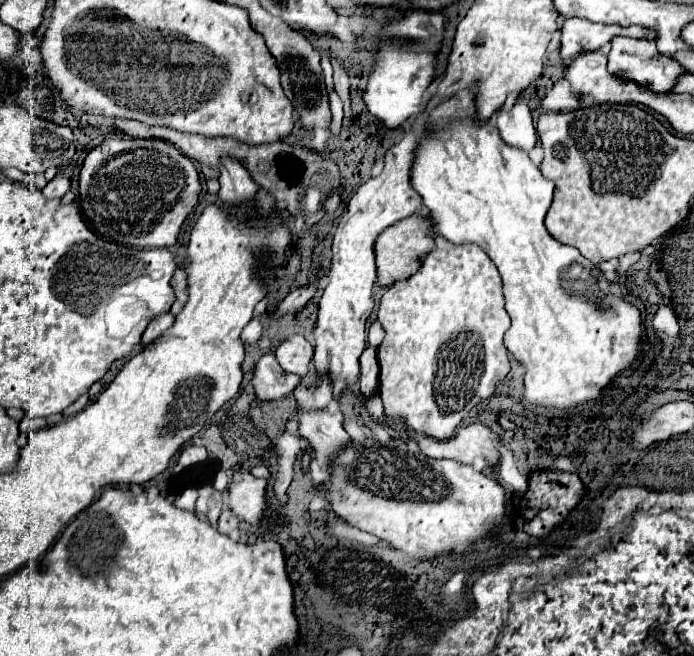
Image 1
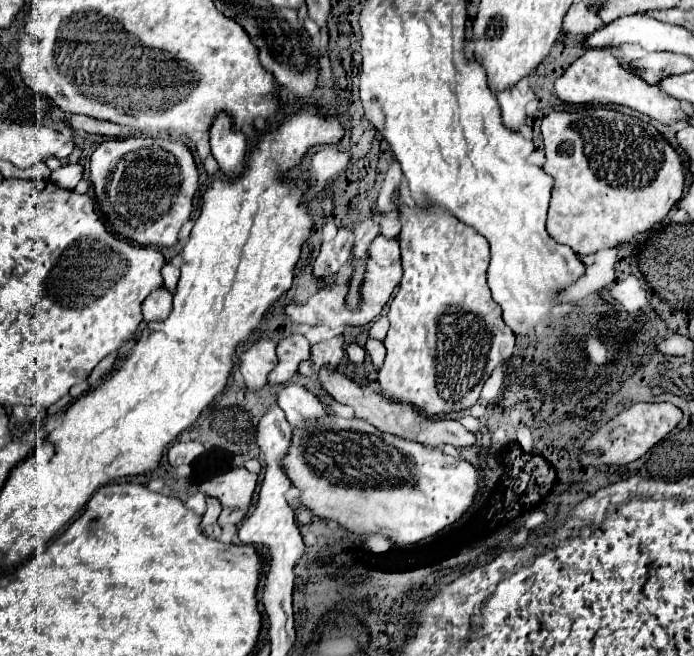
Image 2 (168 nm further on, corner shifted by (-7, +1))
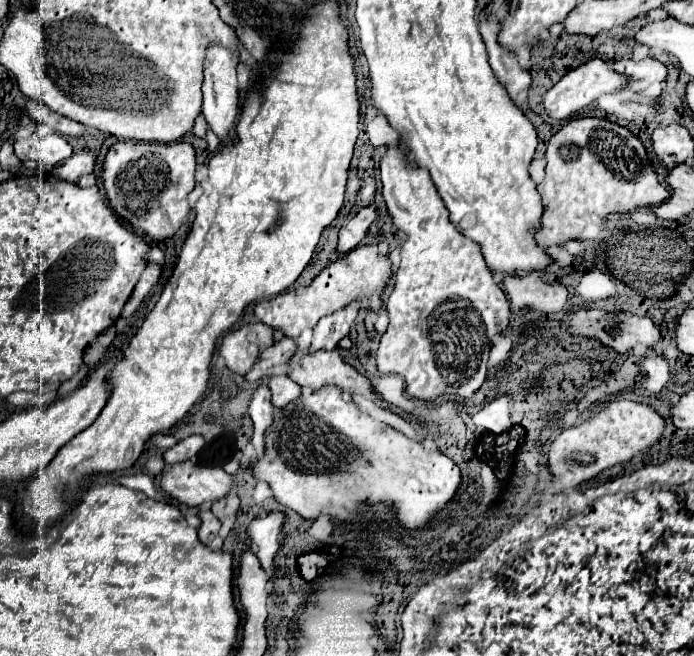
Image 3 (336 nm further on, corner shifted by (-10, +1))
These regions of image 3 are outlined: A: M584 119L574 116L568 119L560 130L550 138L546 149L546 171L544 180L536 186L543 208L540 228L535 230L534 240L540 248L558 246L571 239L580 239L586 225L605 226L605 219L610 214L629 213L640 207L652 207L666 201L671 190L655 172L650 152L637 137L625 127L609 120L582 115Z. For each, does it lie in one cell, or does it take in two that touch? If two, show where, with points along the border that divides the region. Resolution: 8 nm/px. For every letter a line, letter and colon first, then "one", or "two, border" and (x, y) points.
A: one

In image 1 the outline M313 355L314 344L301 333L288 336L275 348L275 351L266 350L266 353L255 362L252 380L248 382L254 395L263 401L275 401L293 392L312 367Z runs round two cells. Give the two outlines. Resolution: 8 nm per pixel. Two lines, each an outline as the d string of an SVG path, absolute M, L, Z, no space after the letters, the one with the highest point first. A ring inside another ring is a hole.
M301 333L292 334L273 351L284 372L306 376L313 365L314 344Z
M266 350L254 364L252 380L248 382L254 395L263 401L275 401L293 392L302 377L281 369L273 351Z

